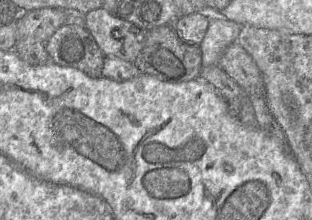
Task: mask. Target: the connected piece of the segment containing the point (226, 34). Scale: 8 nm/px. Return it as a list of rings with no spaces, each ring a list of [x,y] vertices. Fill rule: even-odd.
[[[210,19],[206,35],[199,45],[203,67],[218,66],[229,44],[237,42],[240,24],[228,19]]]

